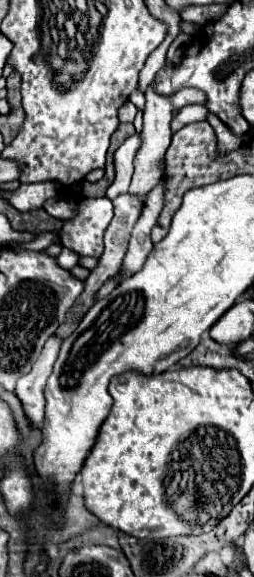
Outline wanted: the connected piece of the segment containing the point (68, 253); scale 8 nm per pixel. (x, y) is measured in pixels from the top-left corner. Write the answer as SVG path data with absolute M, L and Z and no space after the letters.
M63 247L63 251L57 257L57 265L63 265L65 269L73 269L77 265L77 261L79 261L77 253L73 253L71 249L65 249L65 247Z

